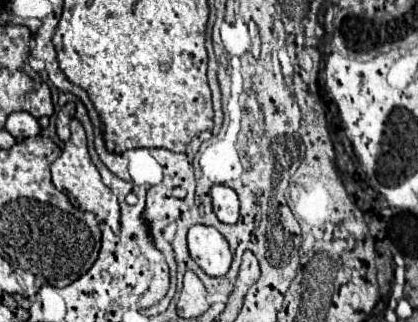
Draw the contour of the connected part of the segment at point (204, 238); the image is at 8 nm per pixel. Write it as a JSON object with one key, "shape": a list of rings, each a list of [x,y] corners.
{"shape":[[[195,224],[189,228],[189,254],[191,258],[209,274],[209,276],[225,276],[231,268],[233,254],[229,250],[227,240],[219,230],[203,224]]]}

